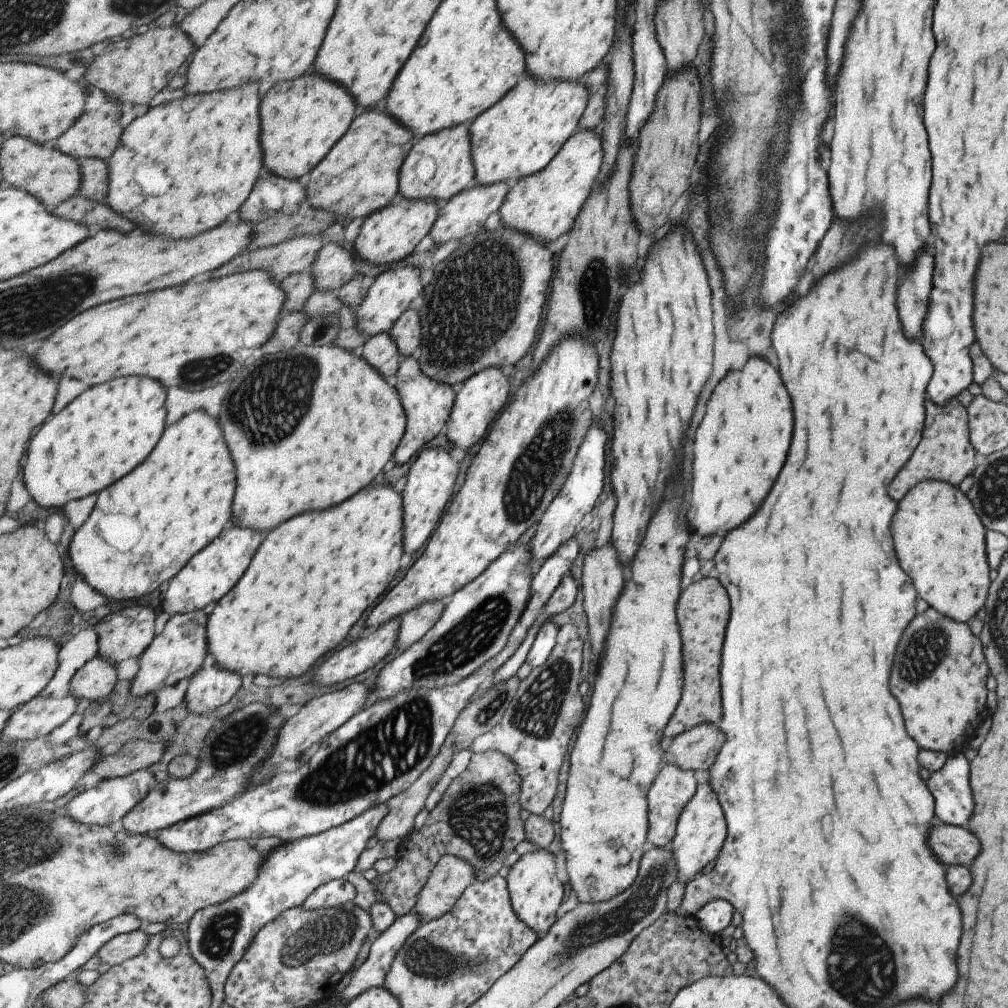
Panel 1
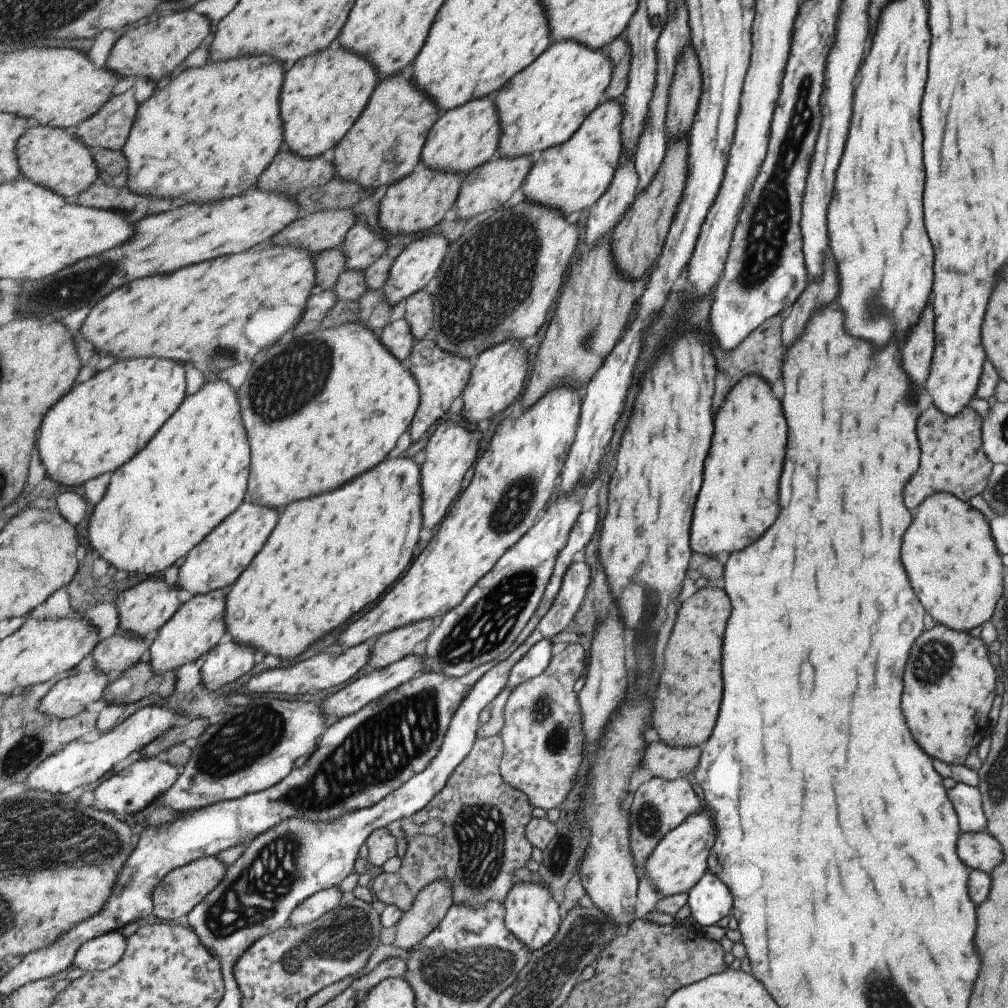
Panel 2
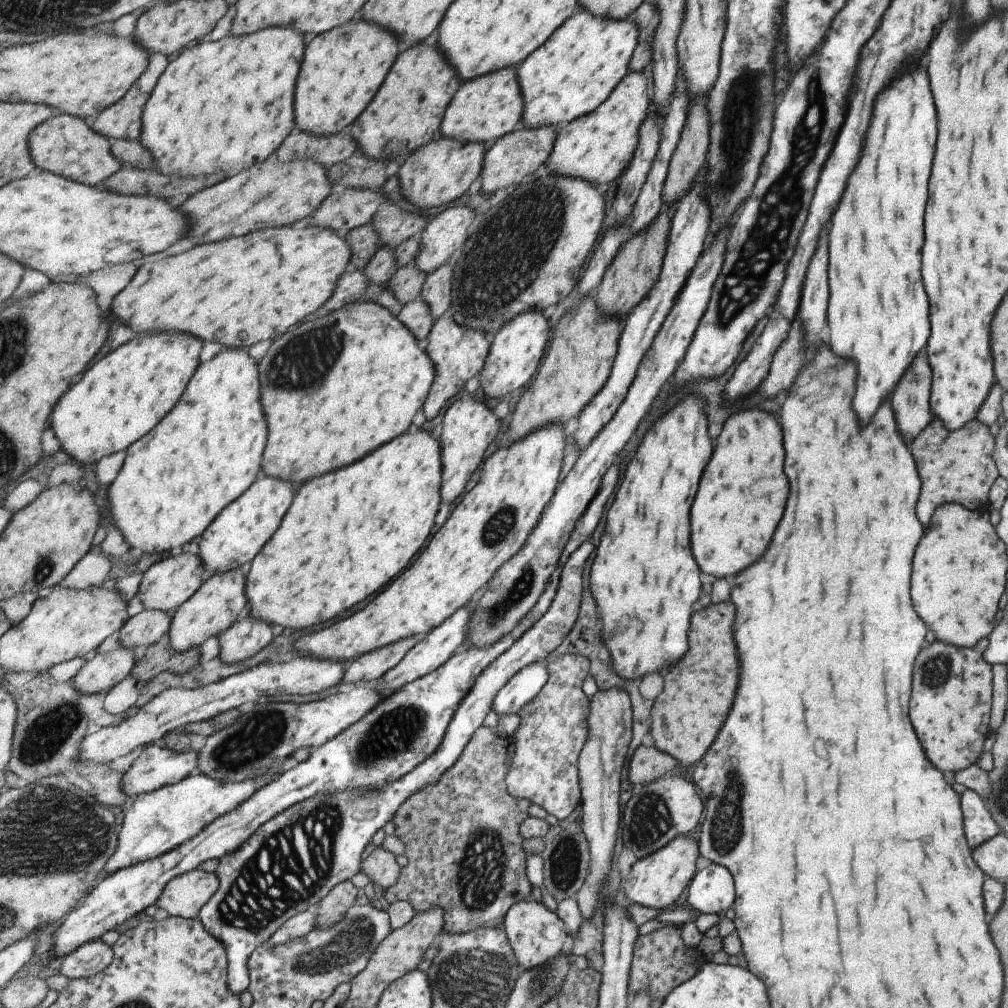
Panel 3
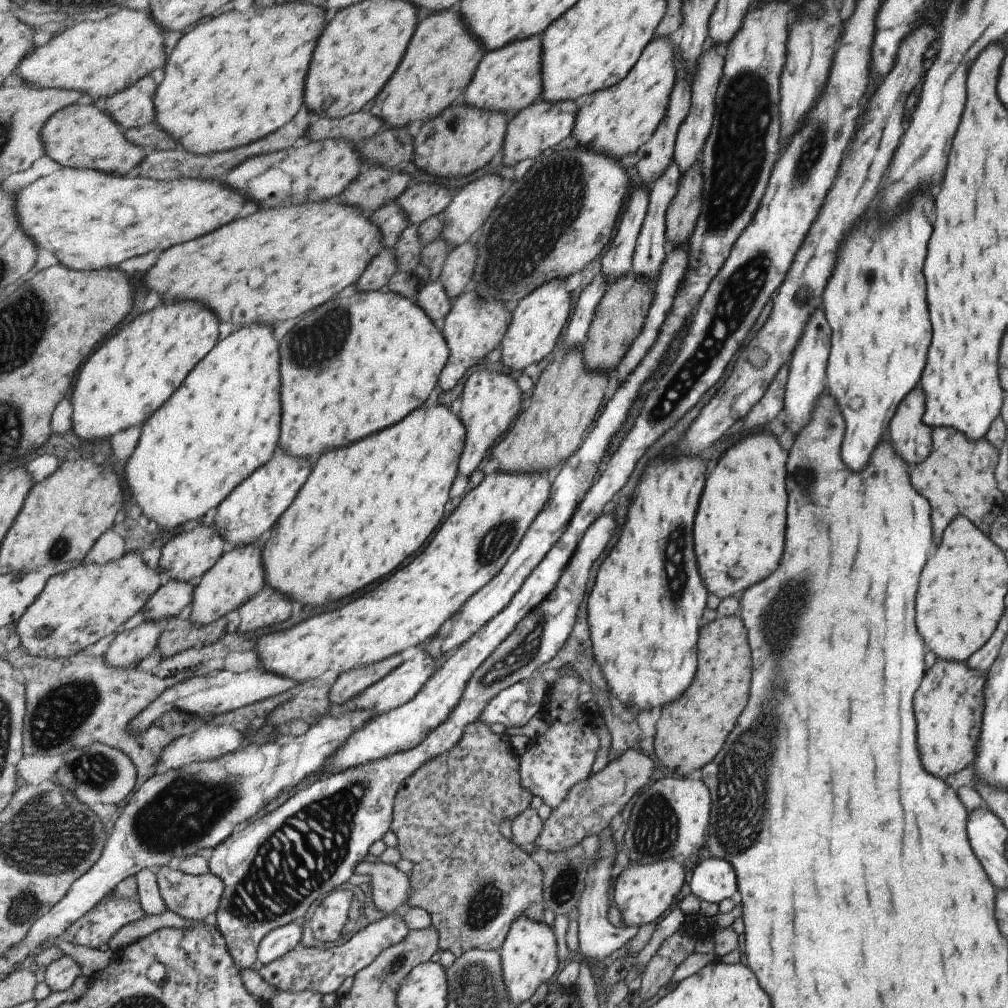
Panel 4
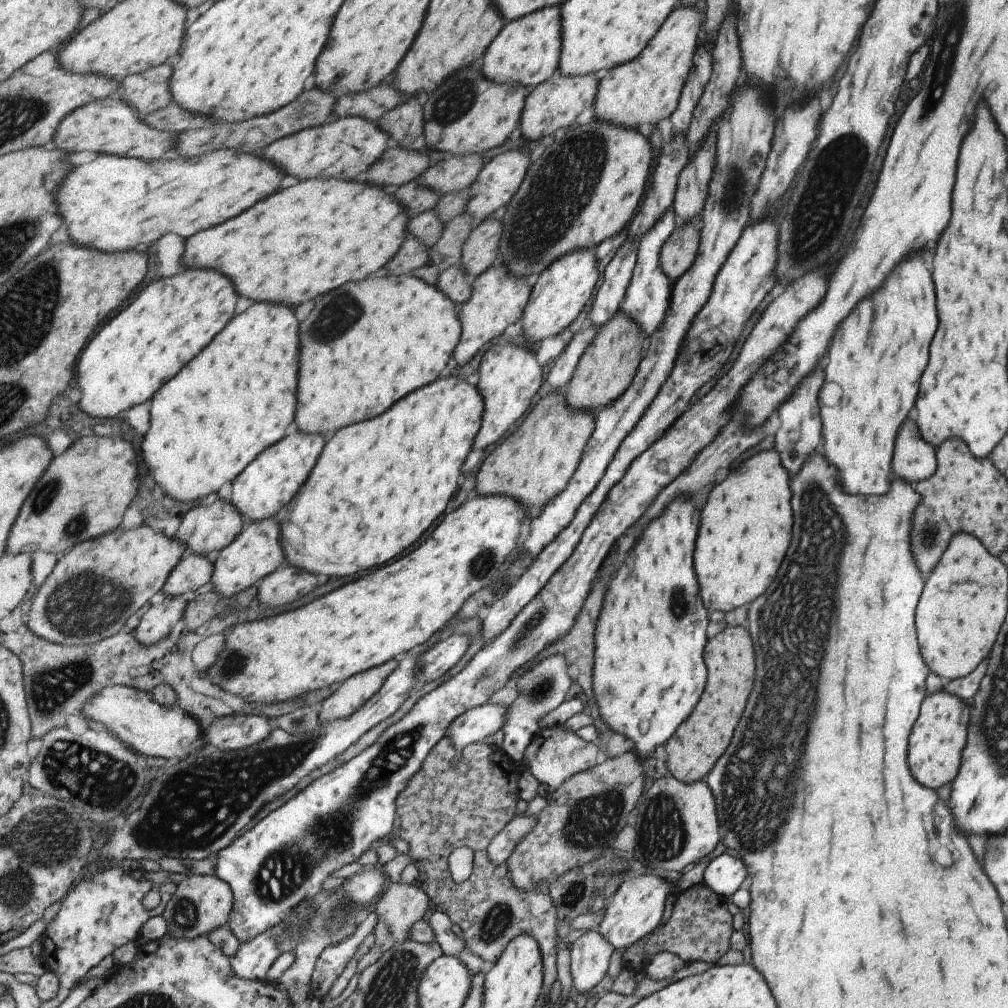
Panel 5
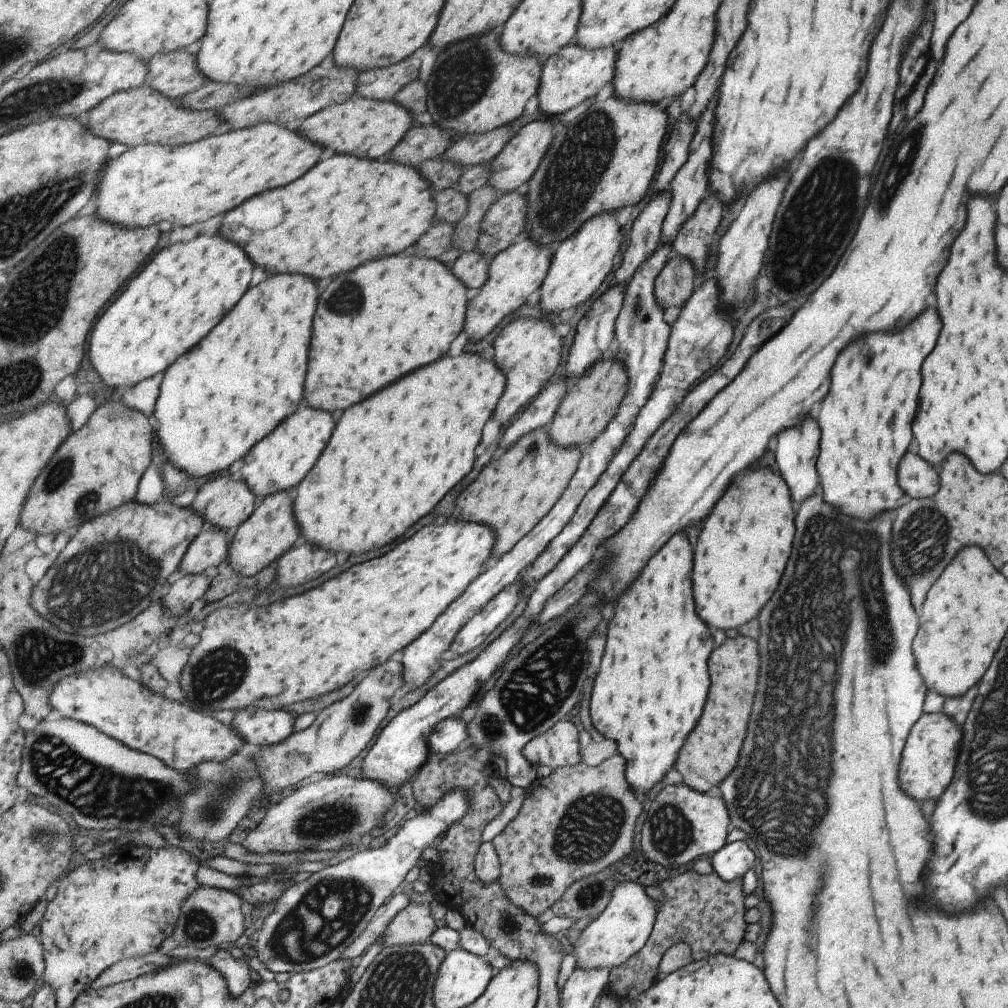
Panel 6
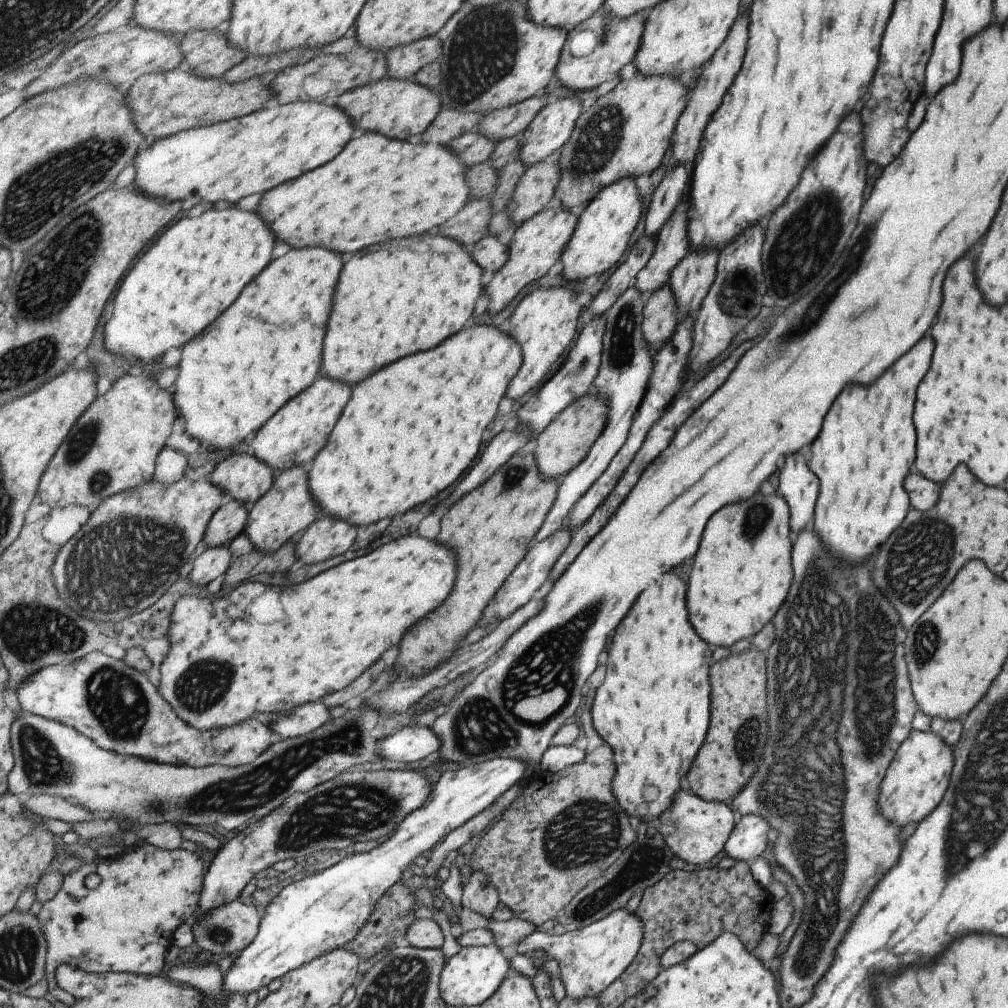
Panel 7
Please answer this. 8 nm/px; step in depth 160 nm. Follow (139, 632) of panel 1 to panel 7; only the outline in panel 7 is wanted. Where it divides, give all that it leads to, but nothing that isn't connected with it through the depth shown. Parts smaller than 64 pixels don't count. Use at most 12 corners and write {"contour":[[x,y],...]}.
{"contour":[[251,452],[215,465],[210,481],[251,512],[275,470]]}

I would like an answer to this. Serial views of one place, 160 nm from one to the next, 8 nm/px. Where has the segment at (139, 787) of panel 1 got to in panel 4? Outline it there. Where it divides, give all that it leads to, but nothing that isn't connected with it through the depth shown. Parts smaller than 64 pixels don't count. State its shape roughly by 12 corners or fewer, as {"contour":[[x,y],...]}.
{"contour":[[230,725],[207,726],[163,749],[156,774],[237,752],[245,738]]}

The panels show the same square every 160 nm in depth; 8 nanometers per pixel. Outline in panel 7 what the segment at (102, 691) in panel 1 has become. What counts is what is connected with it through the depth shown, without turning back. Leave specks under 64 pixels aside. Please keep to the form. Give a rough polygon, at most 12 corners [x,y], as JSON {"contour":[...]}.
{"contour":[[230,500],[210,520],[207,548],[228,547],[247,526],[249,510]]}

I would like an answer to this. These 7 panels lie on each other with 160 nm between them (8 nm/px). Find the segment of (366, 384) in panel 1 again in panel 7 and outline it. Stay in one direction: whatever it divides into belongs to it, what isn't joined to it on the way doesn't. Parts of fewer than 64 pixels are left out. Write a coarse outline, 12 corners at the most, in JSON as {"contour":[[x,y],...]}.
{"contour":[[434,232],[355,254],[325,372],[357,384],[461,332],[485,285]]}

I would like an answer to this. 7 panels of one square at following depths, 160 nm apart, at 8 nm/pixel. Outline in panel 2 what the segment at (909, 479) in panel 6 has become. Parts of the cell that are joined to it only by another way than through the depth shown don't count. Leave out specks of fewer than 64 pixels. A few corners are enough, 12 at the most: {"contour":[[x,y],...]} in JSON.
{"contour":[[923,308],[909,330],[901,362],[915,388],[923,386],[933,350],[933,312]]}

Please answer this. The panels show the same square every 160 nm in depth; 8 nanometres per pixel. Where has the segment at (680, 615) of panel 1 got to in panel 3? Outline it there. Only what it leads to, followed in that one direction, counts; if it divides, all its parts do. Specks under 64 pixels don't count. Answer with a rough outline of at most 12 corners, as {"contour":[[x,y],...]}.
{"contour":[[733,604],[691,616],[687,654],[650,709],[683,768],[713,742],[737,684]]}

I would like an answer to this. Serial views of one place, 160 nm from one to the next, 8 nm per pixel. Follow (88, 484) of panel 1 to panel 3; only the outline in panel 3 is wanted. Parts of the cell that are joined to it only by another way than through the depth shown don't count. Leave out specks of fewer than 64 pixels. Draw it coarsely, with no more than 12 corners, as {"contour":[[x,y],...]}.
{"contour":[[151,334],[99,360],[51,428],[79,464],[149,434],[203,342]]}

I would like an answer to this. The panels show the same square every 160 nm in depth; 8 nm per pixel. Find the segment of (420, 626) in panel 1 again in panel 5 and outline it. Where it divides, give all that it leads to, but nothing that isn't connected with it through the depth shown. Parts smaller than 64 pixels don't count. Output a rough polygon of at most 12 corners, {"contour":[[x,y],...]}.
{"contour":[[399,665],[351,675],[323,702],[320,720],[354,715]]}

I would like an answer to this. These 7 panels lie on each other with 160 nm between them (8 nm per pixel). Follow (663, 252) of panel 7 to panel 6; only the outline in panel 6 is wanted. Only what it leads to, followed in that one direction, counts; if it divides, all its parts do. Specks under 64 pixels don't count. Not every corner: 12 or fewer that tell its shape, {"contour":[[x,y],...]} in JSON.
{"contour":[[713,110],[696,120],[686,161],[668,186],[659,245],[673,240],[707,190]]}

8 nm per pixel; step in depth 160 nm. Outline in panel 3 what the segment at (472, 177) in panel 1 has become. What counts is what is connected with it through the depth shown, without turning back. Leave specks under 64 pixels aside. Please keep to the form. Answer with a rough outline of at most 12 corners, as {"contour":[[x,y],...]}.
{"contour":[[515,67],[463,83],[439,134],[490,149],[523,122]]}

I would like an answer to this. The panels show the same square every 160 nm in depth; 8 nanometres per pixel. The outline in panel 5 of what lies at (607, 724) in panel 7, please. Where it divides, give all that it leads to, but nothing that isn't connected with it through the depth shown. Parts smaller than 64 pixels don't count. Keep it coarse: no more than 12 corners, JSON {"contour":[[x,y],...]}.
{"contour":[[671,500],[595,624],[601,720],[642,762],[705,684],[699,514]]}

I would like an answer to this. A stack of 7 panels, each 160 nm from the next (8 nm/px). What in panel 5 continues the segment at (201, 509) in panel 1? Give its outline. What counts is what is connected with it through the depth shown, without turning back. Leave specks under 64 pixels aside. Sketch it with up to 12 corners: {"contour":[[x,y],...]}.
{"contour":[[253,304],[159,389],[140,444],[175,501],[295,422],[299,320]]}

